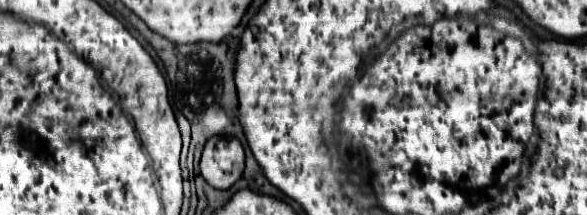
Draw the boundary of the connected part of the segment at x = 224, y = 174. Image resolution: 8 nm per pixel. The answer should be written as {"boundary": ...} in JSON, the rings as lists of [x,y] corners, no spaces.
{"boundary":[[[212,136],[202,152],[200,170],[214,188],[230,188],[244,172],[244,146],[234,136]]]}

